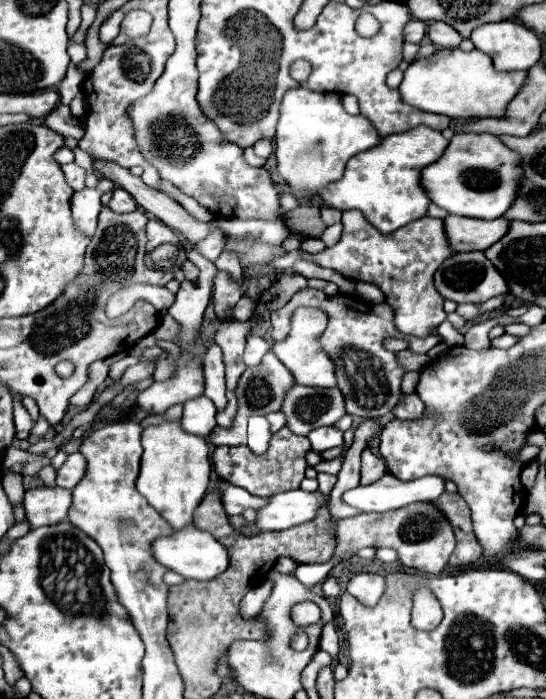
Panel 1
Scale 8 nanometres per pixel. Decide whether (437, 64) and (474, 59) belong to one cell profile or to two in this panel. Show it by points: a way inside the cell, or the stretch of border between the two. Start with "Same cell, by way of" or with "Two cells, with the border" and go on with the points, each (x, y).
Same cell, by way of (455, 66)

